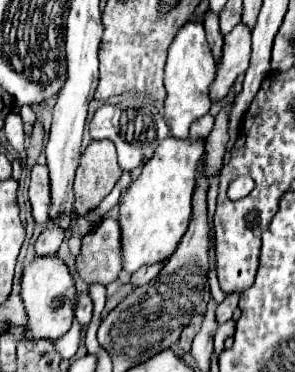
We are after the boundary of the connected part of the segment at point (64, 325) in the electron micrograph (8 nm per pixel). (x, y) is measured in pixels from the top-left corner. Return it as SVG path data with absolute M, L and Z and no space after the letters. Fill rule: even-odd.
M57 256L47 258L35 258L31 264L23 268L21 276L21 300L25 304L27 312L27 324L25 324L25 338L27 340L57 340L61 338L73 322L73 310L75 310L75 284L73 278Z

